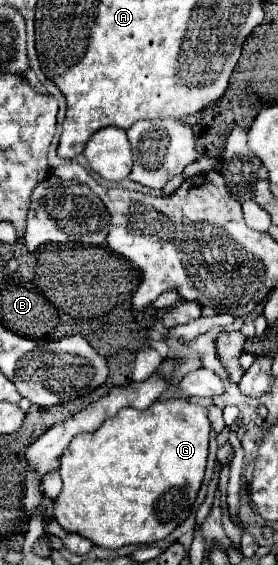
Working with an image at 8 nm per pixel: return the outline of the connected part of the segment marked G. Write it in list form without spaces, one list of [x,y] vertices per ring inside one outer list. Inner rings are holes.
[[[185,398],[155,400],[147,410],[123,408],[107,418],[95,432],[75,436],[61,456],[63,490],[55,500],[55,520],[73,534],[101,548],[151,544],[169,536],[191,512],[207,464],[209,448],[207,408]]]

